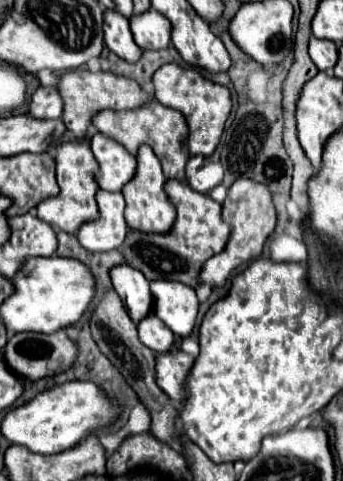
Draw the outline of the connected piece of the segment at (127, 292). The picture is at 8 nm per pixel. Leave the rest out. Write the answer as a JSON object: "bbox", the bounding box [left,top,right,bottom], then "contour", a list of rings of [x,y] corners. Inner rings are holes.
{"bbox":[109,264,153,324],"contour":[[[127,264],[113,266],[109,270],[113,288],[121,296],[131,320],[139,324],[141,318],[145,318],[153,310],[153,296],[149,292],[149,280],[135,268]]]}

